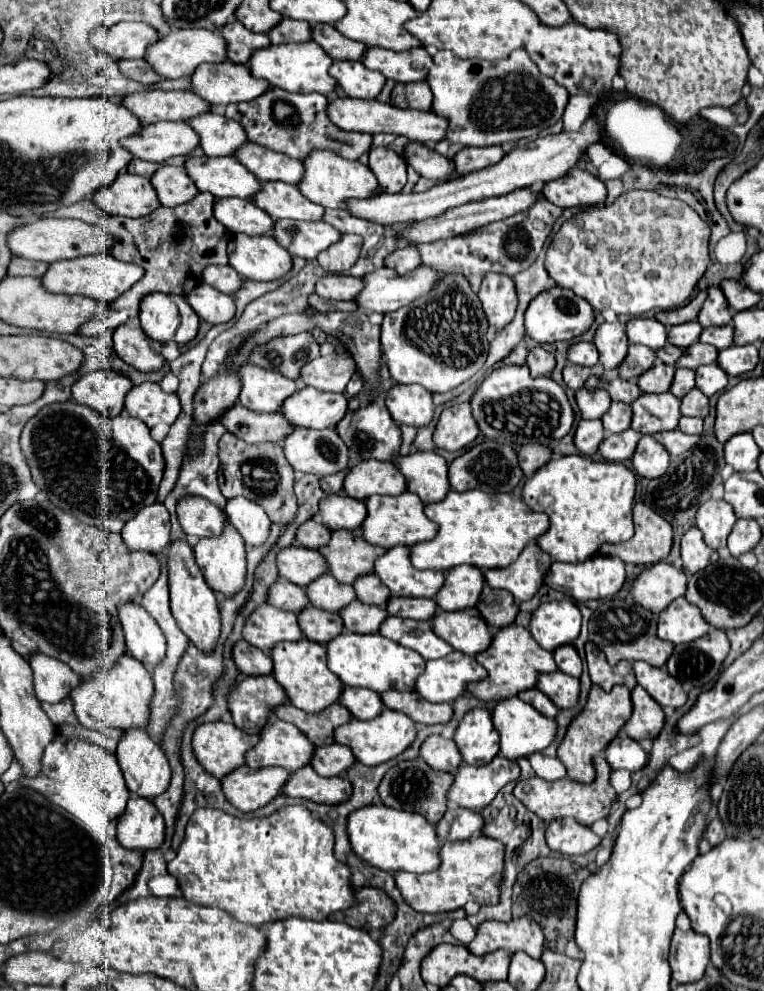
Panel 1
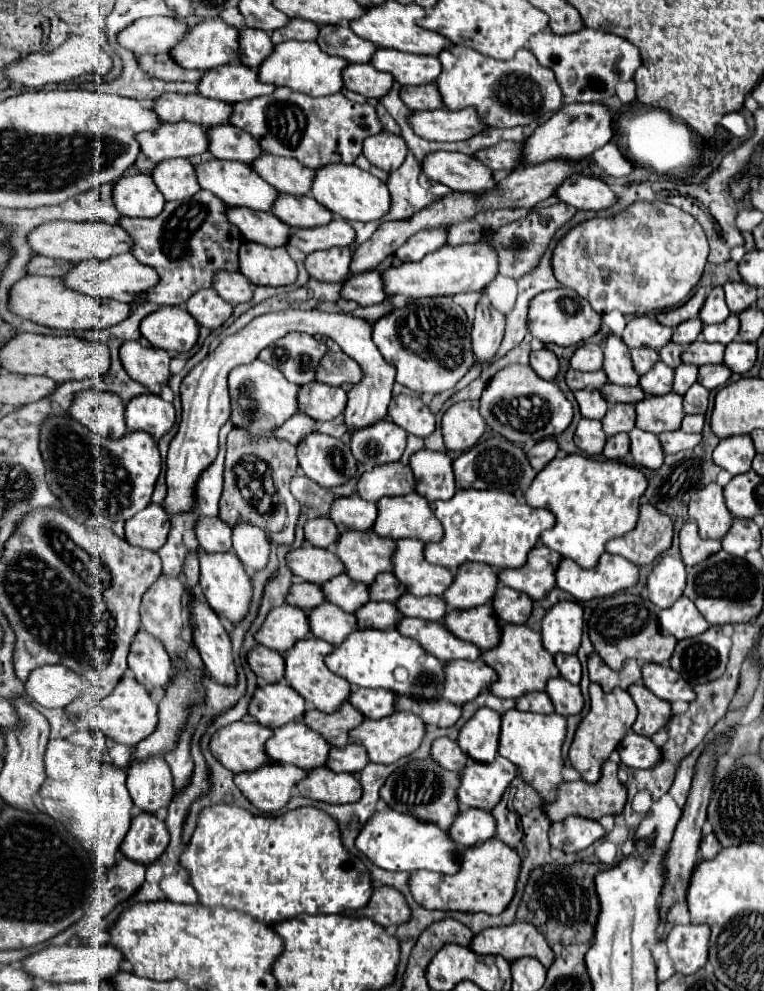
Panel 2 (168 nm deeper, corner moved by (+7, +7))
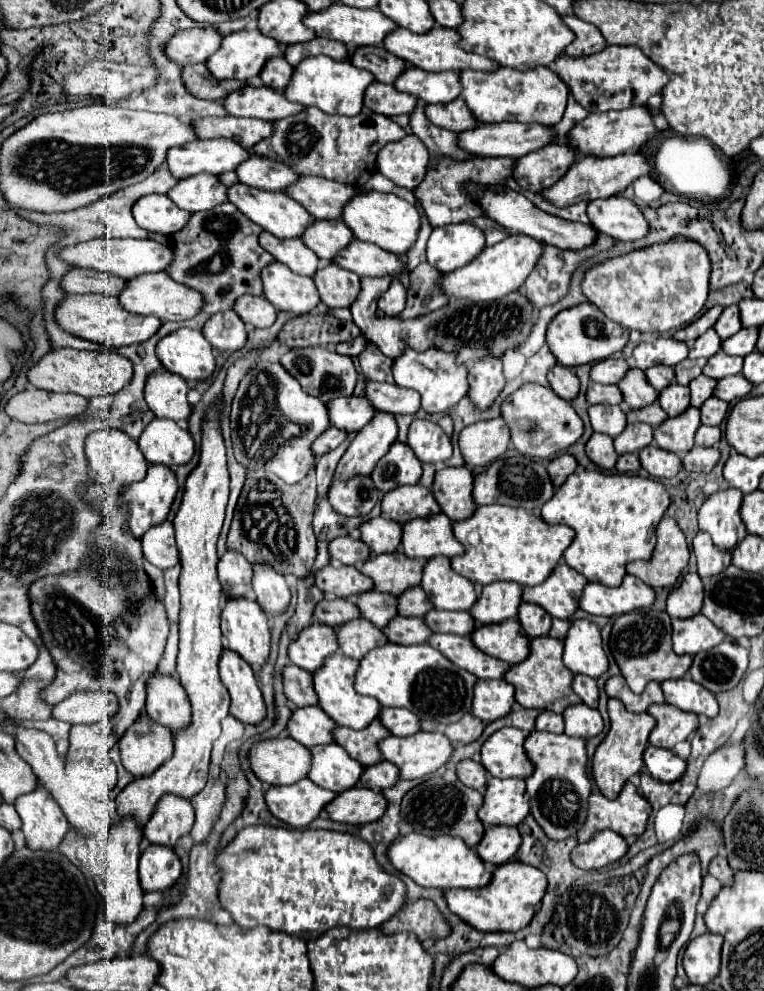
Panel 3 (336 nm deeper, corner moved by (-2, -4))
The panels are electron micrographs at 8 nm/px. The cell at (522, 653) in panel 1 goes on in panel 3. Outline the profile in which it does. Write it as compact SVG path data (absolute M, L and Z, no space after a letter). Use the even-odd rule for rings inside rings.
M539 636L539 638L531 640L529 656L505 672L503 678L515 686L515 700L523 708L551 710L551 712L561 714L567 706L579 704L579 696L571 690L573 674L567 672L563 660L561 660L561 654L563 654L561 640L555 640L551 636Z

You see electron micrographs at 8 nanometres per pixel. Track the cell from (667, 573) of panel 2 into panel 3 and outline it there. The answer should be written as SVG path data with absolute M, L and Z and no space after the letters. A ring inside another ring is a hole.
M687 572L679 586L669 590L667 614L671 618L691 618L701 610L703 604L703 582L699 574Z

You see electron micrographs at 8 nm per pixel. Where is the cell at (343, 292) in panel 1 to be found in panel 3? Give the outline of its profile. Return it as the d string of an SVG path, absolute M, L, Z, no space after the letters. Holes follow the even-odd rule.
M393 280L393 284L389 286L389 290L381 296L379 310L385 316L397 316L405 308L405 294L407 294L405 286L399 280Z

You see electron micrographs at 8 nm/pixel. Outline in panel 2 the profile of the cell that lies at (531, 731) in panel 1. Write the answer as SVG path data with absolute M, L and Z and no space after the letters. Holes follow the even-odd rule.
M510 709L502 715L500 755L510 759L520 769L524 783L530 783L544 803L554 803L558 797L558 785L564 783L562 779L564 739L566 739L566 719L558 713L538 715L538 713L522 713L518 709Z

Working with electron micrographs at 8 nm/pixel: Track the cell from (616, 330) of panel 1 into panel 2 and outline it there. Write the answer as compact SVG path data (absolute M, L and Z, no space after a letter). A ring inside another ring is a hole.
M610 335L606 339L606 347L604 347L604 371L608 375L608 381L614 383L614 385L624 385L624 387L638 385L640 375L632 367L630 349L616 335Z

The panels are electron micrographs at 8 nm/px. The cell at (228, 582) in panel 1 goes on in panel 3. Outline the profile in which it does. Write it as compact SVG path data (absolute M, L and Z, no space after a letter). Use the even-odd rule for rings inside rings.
M249 596L227 598L221 610L221 632L231 650L235 650L249 666L261 666L269 656L269 624L267 614L257 600Z

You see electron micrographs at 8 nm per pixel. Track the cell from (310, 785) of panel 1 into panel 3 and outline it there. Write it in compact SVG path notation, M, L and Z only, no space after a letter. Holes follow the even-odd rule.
M353 786L337 794L329 804L325 804L325 812L331 820L345 824L367 824L381 818L387 802L381 792L373 792L361 786Z

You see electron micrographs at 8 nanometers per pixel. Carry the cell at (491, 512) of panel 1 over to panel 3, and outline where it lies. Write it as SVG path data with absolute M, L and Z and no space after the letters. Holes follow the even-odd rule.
M501 504L477 506L471 518L453 522L455 538L465 546L465 554L451 558L451 568L473 584L511 580L521 586L537 586L547 580L563 550L573 542L575 532L563 524L547 524L523 508Z

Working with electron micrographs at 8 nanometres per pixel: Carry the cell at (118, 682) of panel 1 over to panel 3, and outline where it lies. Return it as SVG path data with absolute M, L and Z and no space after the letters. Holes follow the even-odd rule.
M139 714L139 718L119 738L119 752L123 766L133 776L151 774L155 768L159 768L159 764L171 758L171 730L157 724L149 714Z

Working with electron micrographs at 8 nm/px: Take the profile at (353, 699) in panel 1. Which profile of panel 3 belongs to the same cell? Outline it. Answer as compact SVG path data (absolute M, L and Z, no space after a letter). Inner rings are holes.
M383 706L379 720L393 736L411 736L419 732L419 718L415 718L407 708Z

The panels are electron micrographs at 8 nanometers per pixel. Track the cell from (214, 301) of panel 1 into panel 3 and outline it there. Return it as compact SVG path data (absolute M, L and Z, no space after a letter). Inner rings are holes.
M227 310L227 312L213 314L205 322L203 336L217 350L239 350L245 346L247 330L243 320L239 320L239 316L233 310Z

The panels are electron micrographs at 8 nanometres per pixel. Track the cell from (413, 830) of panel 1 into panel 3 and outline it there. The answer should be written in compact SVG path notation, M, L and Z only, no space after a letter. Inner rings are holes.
M401 834L387 848L389 862L405 876L427 888L451 890L451 888L481 888L491 880L491 872L485 870L481 858L473 848L467 848L463 840L453 836L429 838L423 834Z

